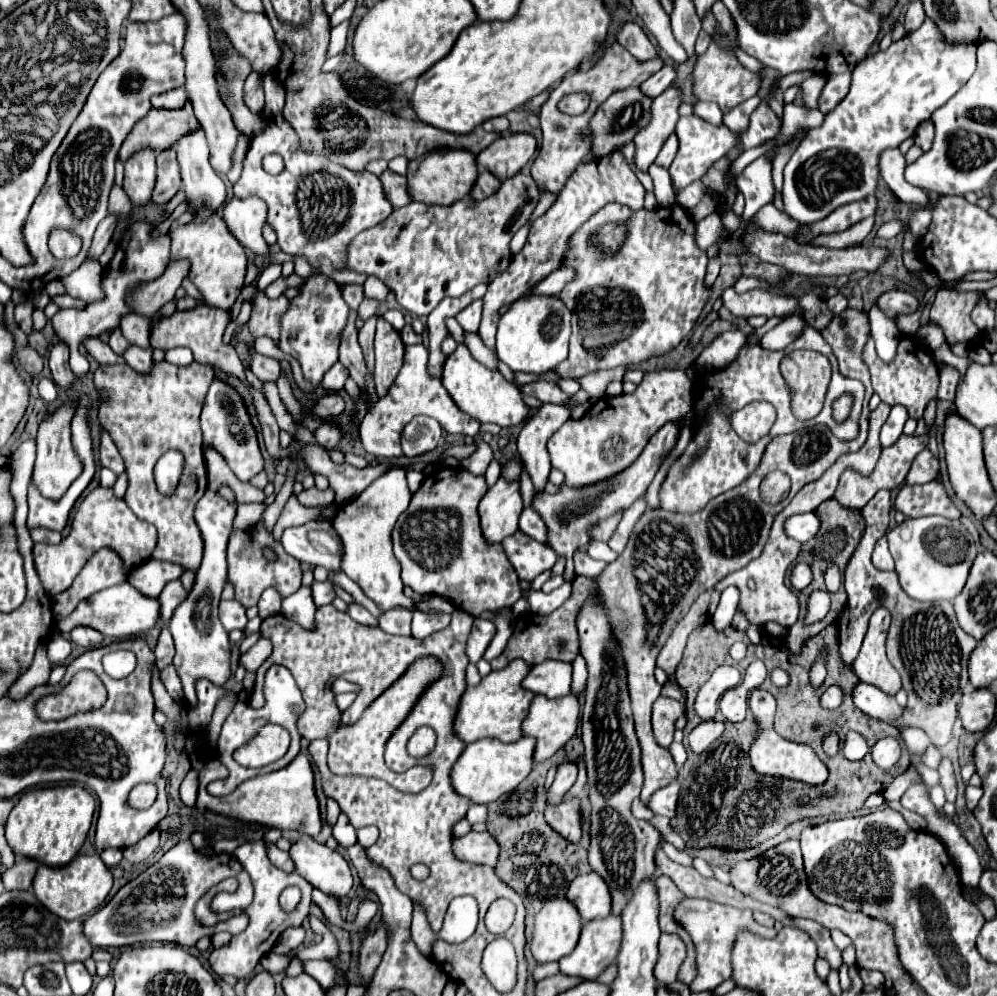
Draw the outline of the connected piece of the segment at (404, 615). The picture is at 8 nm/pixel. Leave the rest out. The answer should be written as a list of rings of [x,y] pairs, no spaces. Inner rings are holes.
[[[394,607],[388,611],[382,611],[378,617],[378,627],[388,633],[398,635],[410,635],[410,621],[412,621],[412,609],[410,607]]]

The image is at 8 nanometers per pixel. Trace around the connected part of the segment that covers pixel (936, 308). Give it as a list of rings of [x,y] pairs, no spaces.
[[[938,289],[930,309],[930,319],[942,325],[948,343],[972,343],[980,337],[978,327],[970,319],[970,311],[978,305],[978,291]]]

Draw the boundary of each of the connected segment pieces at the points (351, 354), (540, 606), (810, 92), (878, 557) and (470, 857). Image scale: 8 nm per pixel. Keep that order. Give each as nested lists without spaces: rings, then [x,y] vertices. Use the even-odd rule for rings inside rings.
[[[350,311],[346,327],[342,329],[342,337],[340,337],[340,363],[344,367],[348,367],[350,377],[356,383],[364,381],[364,357],[358,345],[358,329],[356,329],[356,311]]]
[[[564,583],[562,587],[558,587],[556,591],[552,591],[552,593],[542,593],[542,591],[524,591],[522,593],[522,597],[530,603],[530,607],[532,607],[532,611],[534,613],[552,613],[558,605],[562,605],[564,603],[564,599],[568,599],[568,595],[570,595],[570,585],[568,583]]]
[[[812,75],[810,79],[806,79],[802,83],[802,91],[804,91],[804,105],[806,107],[816,107],[816,101],[818,101],[818,95],[824,87],[826,79],[822,75]]]
[[[882,537],[876,547],[874,547],[874,553],[872,553],[872,563],[876,569],[880,571],[888,571],[888,569],[894,569],[894,559],[888,551],[888,543],[886,543],[886,537]]]
[[[470,831],[464,837],[456,837],[454,851],[458,859],[482,865],[496,865],[500,857],[500,845],[490,833],[476,833]]]

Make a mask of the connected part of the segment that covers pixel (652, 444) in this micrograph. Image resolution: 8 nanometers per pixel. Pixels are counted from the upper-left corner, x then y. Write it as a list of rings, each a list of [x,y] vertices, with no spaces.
[[[668,421],[664,427],[660,427],[656,431],[656,435],[648,441],[646,449],[642,451],[642,455],[636,459],[636,463],[632,463],[632,467],[628,467],[628,471],[622,471],[620,475],[616,475],[616,479],[610,479],[610,483],[598,483],[596,487],[586,487],[582,491],[572,491],[570,487],[562,485],[562,491],[556,495],[548,495],[542,493],[536,497],[534,507],[536,511],[540,511],[540,515],[544,517],[544,521],[548,523],[548,545],[558,553],[558,555],[566,555],[566,571],[564,571],[564,579],[572,581],[574,579],[574,565],[572,565],[572,555],[590,543],[590,537],[586,533],[586,527],[592,525],[594,521],[612,515],[618,509],[628,509],[638,497],[642,497],[648,489],[648,485],[652,483],[656,471],[660,469],[664,457],[674,449],[676,441],[678,441],[678,433],[680,433],[680,425],[676,421]]]

